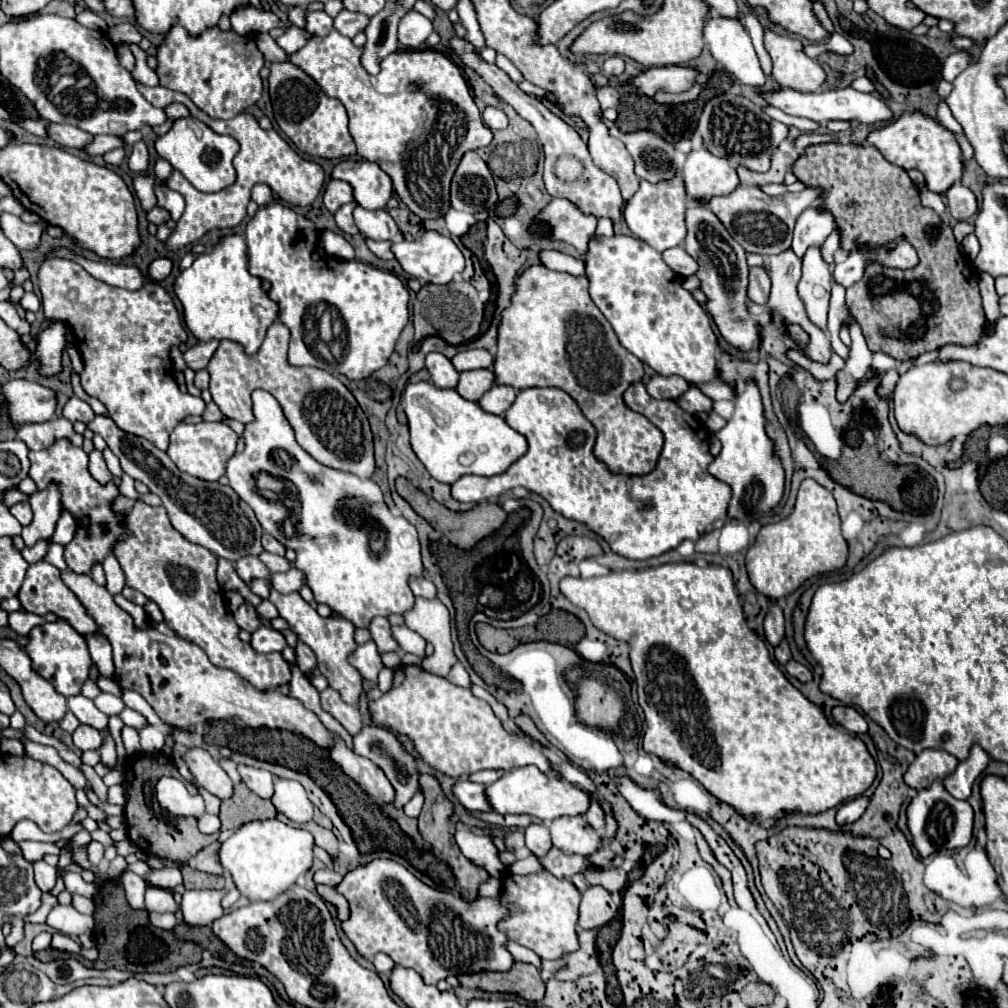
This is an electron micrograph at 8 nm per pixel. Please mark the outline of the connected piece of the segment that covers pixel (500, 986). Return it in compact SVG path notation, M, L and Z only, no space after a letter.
M514 962L508 972L478 972L478 974L460 974L462 986L482 988L486 992L514 992L526 1000L538 1002L544 996L544 982L540 970L532 964Z

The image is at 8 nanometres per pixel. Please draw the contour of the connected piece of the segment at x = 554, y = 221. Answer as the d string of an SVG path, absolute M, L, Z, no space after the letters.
M554 198L540 212L540 216L536 220L550 224L550 228L552 228L550 236L554 240L572 244L580 254L586 252L588 238L594 234L596 224L598 224L596 216L580 212L580 208L576 208L576 204L572 204L570 200L564 200L564 198Z

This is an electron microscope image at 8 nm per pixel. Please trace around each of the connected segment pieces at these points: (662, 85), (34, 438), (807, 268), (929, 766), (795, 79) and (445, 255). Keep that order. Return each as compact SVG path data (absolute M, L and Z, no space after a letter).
M664 66L664 68L650 68L642 72L630 84L636 86L646 96L654 96L658 90L684 92L694 82L698 82L696 70L684 68L684 66Z
M56 416L42 424L24 424L18 428L18 436L30 450L50 448L60 438L70 438L74 446L82 446L84 442L84 436L78 436L72 428L72 422L64 416Z
M812 246L806 250L802 264L802 278L798 282L798 294L806 306L810 320L822 330L826 330L826 318L828 318L832 268L834 264L828 264L822 258L820 246Z
M928 748L916 756L916 760L904 772L904 782L916 790L928 788L934 780L944 780L958 760L942 748Z
M766 28L764 46L774 62L774 80L782 86L800 92L816 92L824 84L824 68L818 64L818 60L804 54L804 44L800 40L778 36Z
M434 230L424 232L420 238L416 240L402 240L402 242L394 242L392 244L392 252L396 256L396 260L400 262L400 266L414 276L416 280L420 280L422 284L450 284L452 278L456 274L460 274L466 266L466 258L462 254L462 250L458 248L458 244L448 238L442 236Z

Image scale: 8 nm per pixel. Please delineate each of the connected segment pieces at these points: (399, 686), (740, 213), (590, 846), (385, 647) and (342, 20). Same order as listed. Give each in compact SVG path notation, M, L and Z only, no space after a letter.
M398 666L392 688L382 698L370 702L368 708L372 724L408 736L430 768L452 778L478 770L510 770L526 764L536 764L546 776L560 778L536 740L528 734L506 732L484 700L476 698L468 688L454 686L442 676L424 672L420 666Z
M738 186L728 196L714 196L708 206L730 232L730 236L746 250L756 254L780 254L790 248L792 228L802 210L822 204L822 188L806 188L802 192L786 192L782 196L768 196L758 186Z
M562 816L550 822L552 844L568 854L590 856L600 846L598 832L584 820L584 816Z
M378 616L378 618L372 618L372 624L370 624L370 634L372 634L372 640L376 642L378 646L378 652L384 654L384 652L390 652L390 650L400 650L398 642L392 638L390 634L390 624L384 616Z
M342 10L336 18L334 18L334 28L348 36L354 38L358 32L362 32L370 22L370 16L364 16L360 12L350 12L350 10Z

